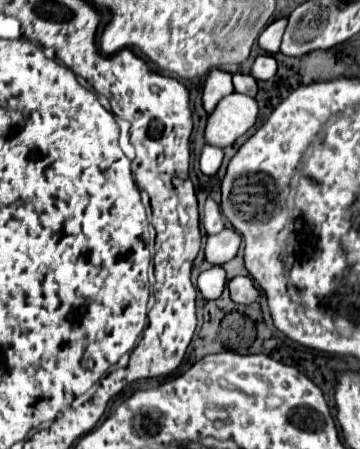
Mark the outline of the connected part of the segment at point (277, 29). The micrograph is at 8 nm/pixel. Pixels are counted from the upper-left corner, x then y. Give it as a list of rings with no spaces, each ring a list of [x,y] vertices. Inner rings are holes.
[[[278,18],[274,20],[270,26],[264,28],[264,32],[258,38],[258,44],[264,52],[268,54],[276,54],[280,50],[280,42],[282,42],[282,34],[286,28],[286,18]]]

